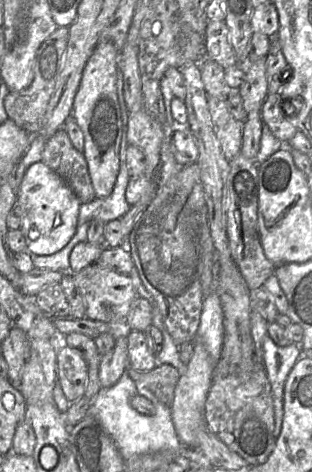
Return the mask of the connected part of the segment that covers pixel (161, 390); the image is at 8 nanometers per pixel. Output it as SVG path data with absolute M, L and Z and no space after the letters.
M158 363L154 369L148 372L135 370L130 365L126 371L134 381L141 380L161 403L171 408L175 388L181 377L177 368L170 364Z

